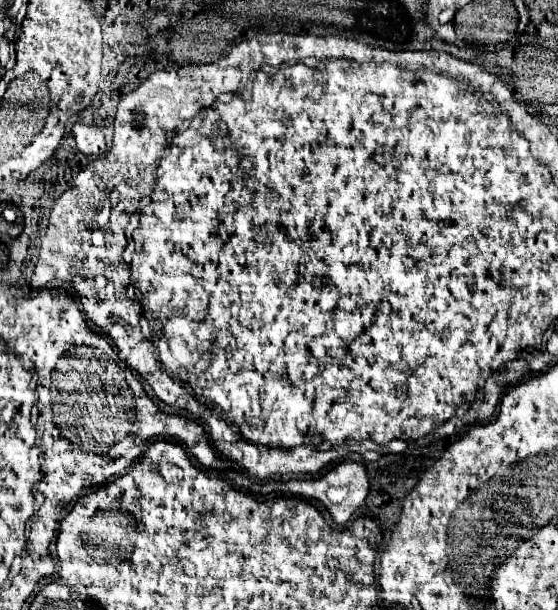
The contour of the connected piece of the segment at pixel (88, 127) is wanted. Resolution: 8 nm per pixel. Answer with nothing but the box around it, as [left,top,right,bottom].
[63,123,107,158]

